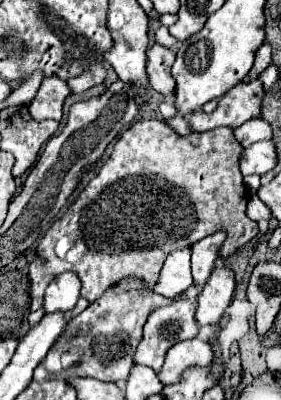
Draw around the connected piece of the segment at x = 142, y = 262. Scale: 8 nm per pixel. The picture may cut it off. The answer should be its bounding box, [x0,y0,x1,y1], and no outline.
[29,120,259,310]

